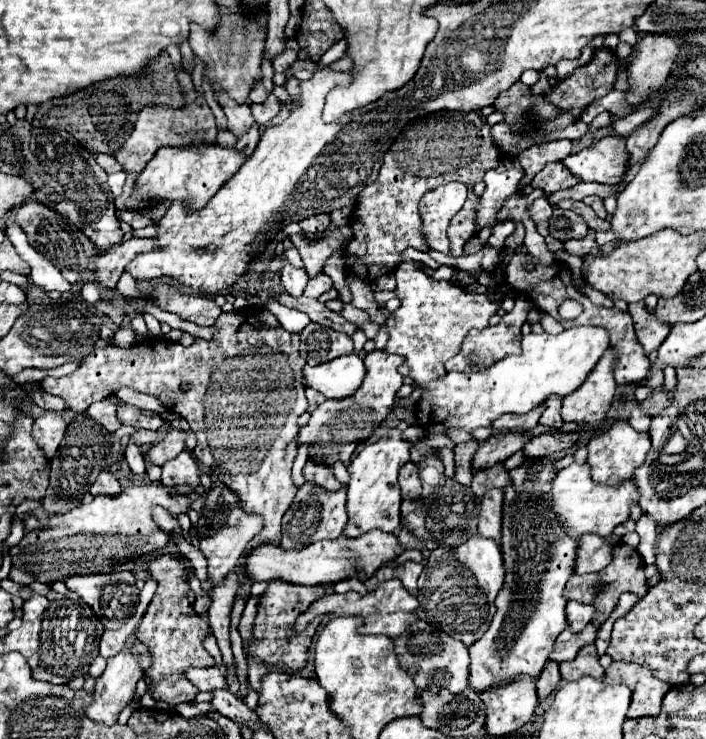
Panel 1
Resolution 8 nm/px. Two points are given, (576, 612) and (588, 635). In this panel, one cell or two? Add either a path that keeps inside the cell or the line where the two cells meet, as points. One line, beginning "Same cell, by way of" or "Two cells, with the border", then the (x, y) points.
Two cells, with the border (570, 627), (574, 632), (579, 632), (583, 631), (583, 629), (590, 622), (592, 622)

